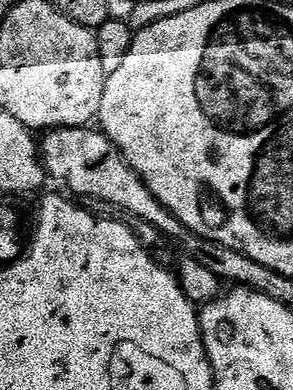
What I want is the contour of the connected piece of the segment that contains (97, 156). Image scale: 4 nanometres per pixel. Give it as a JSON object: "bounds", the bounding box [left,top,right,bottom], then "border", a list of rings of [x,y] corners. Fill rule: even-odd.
{"bounds":[40,125,271,279],"border":[[[77,125],[67,129],[49,130],[43,137],[46,138],[41,138],[40,141],[40,157],[45,164],[46,172],[53,180],[55,177],[56,180],[63,181],[71,189],[71,194],[79,193],[82,197],[91,197],[91,202],[115,205],[139,216],[144,222],[156,227],[157,231],[170,241],[179,246],[182,244],[186,248],[185,252],[196,258],[204,267],[208,267],[212,275],[223,279],[271,276],[270,269],[264,267],[264,263],[256,263],[256,259],[248,259],[248,255],[232,251],[232,247],[224,247],[224,243],[209,241],[188,231],[188,227],[184,227],[184,223],[180,223],[180,219],[176,219],[176,215],[172,215],[172,211],[168,211],[168,207],[164,207],[160,199],[156,199],[156,195],[148,191],[140,175],[136,175],[136,171],[101,128]]]}

